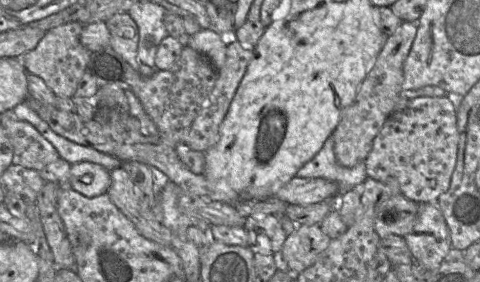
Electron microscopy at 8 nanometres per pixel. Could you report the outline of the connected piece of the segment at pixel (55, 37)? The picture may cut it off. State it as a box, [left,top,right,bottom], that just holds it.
[21,22,91,98]

